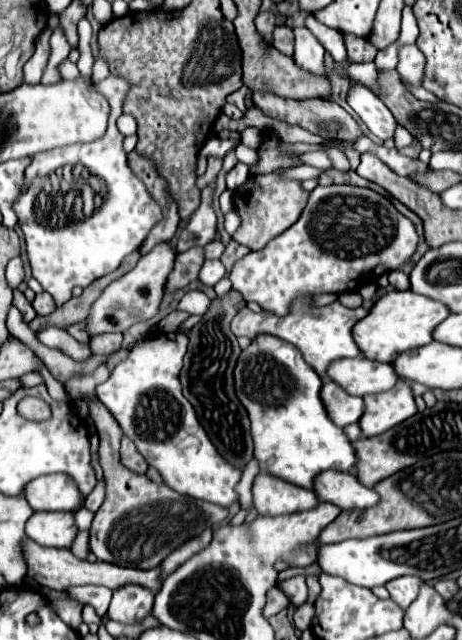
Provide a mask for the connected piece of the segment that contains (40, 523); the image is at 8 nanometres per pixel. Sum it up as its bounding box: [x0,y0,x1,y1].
[26,511,78,547]

